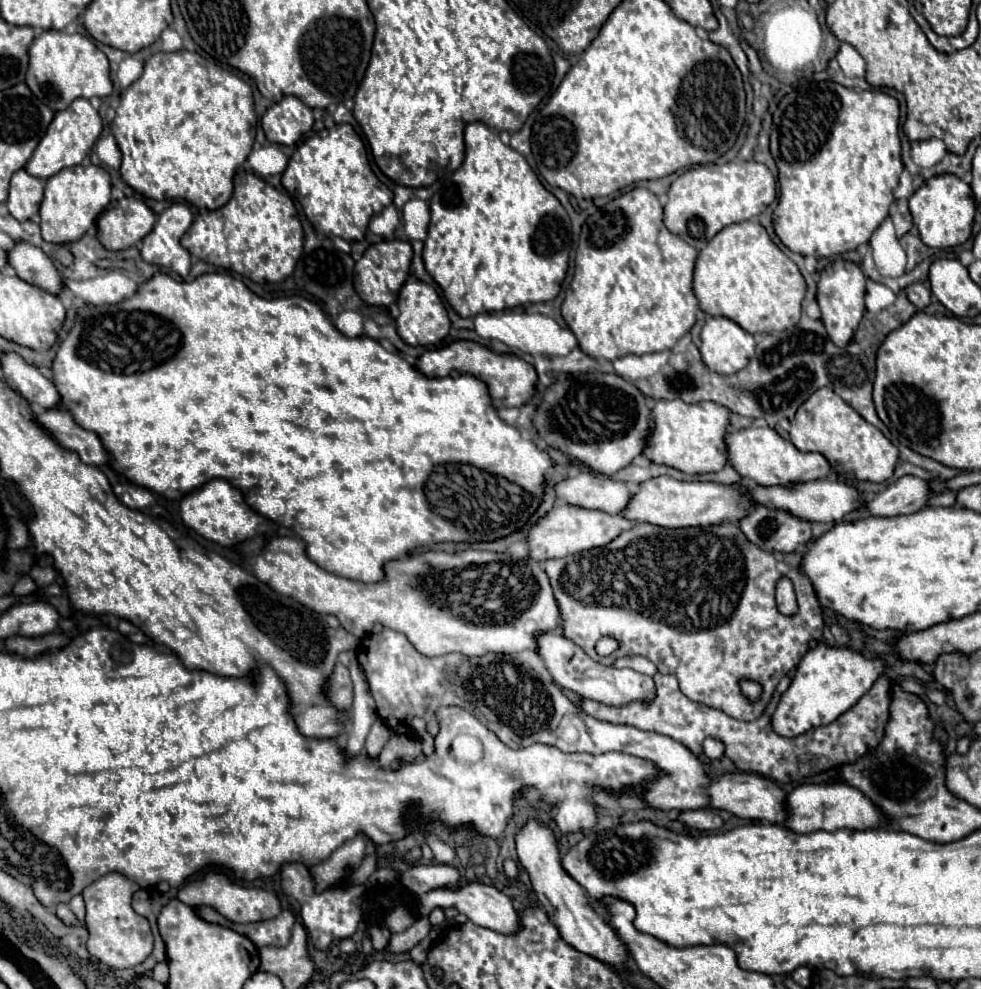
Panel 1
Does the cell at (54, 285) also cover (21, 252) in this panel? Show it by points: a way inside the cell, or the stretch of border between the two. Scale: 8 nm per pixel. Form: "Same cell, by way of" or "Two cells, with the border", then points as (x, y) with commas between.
Same cell, by way of (42, 265)

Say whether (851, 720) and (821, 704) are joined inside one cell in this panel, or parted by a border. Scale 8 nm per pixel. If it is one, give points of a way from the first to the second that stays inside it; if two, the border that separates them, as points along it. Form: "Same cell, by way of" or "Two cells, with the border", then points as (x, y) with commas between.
Two cells, with the border (797, 736), (806, 733), (806, 731), (811, 731), (813, 728), (833, 723), (842, 713), (851, 709), (860, 700), (860, 697), (872, 687)

